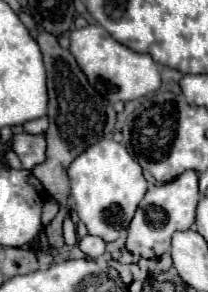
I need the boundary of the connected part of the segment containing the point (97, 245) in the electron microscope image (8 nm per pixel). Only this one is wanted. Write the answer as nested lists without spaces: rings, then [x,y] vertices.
[[[84,236],[84,238],[80,238],[80,242],[78,242],[78,246],[80,246],[80,250],[86,254],[86,256],[90,256],[90,258],[100,258],[102,254],[104,254],[104,240],[102,238],[98,238],[98,236]]]

